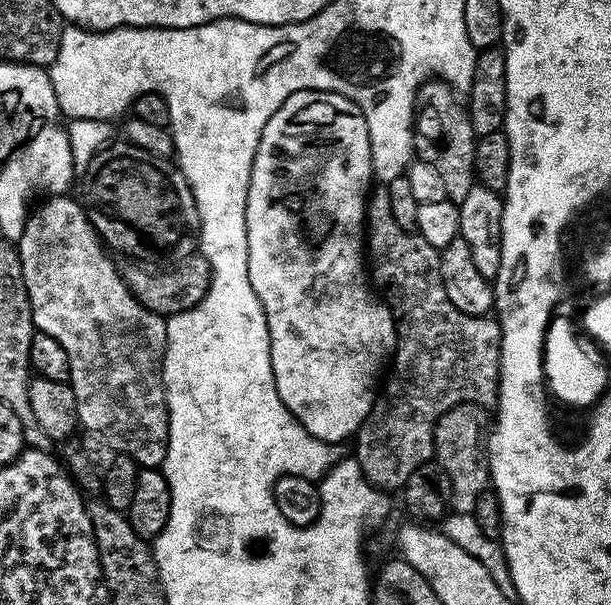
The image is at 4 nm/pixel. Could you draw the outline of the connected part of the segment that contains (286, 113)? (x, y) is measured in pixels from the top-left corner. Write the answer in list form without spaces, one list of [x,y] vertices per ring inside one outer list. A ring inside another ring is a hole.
[[[304,90],[292,94],[268,118],[268,126],[260,134],[260,142],[256,146],[256,154],[252,162],[252,174],[248,186],[248,202],[246,203],[246,233],[248,234],[248,278],[252,282],[252,290],[260,298],[260,306],[268,322],[270,335],[270,357],[272,358],[272,374],[276,382],[276,390],[288,406],[291,414],[297,418],[316,438],[329,444],[341,445],[355,435],[369,416],[376,399],[376,389],[383,375],[382,367],[391,363],[394,346],[398,343],[398,331],[394,325],[394,316],[385,302],[377,295],[370,293],[371,281],[368,279],[368,260],[364,255],[364,225],[366,222],[366,205],[368,193],[372,188],[372,146],[368,126],[364,122],[361,112],[354,107],[354,103],[335,92],[313,92]]]

